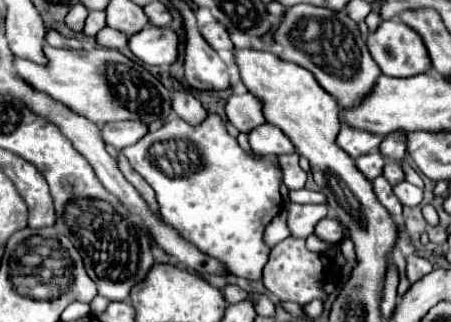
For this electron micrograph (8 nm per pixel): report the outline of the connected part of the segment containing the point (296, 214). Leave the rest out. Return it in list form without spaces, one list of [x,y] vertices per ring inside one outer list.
[[[281,185],[281,195],[285,201],[285,209],[287,209],[287,225],[293,237],[309,237],[315,229],[315,225],[329,215],[327,205],[299,205],[293,203],[287,195],[287,187]]]

